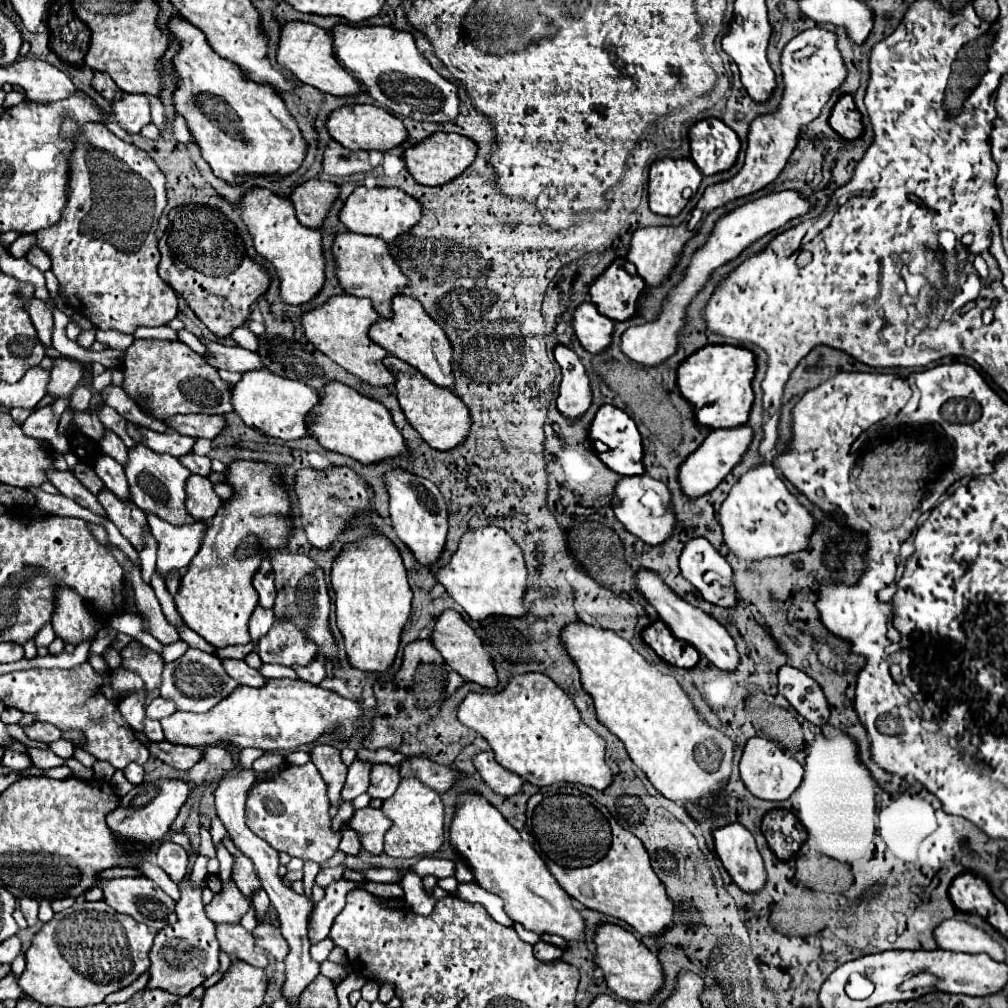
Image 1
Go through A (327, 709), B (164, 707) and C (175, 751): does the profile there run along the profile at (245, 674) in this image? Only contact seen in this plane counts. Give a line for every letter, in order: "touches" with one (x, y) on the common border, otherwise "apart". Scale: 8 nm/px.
A: touches (254, 687)
B: apart
C: apart

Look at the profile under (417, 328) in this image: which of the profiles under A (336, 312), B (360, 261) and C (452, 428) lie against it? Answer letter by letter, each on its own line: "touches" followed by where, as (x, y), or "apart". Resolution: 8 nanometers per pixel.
A: touches (373, 340)
B: touches (390, 307)
C: touches (419, 371)

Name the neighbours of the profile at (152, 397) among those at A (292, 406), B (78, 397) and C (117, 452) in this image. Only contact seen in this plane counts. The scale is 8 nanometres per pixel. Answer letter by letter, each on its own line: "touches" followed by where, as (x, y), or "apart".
A: touches (230, 399)
B: apart
C: apart

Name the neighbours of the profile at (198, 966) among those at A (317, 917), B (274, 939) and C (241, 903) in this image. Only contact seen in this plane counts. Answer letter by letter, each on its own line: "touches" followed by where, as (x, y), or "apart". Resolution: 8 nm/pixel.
A: apart
B: apart
C: touches (208, 916)

